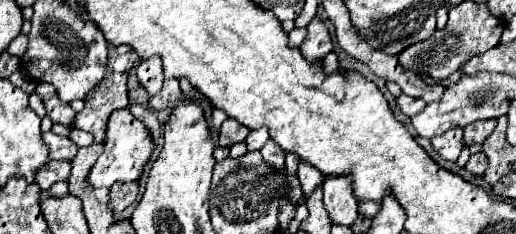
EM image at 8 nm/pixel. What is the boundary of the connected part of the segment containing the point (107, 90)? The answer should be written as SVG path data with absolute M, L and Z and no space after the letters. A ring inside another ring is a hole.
M109 44L109 58L107 58L107 68L105 68L105 76L99 84L95 84L95 88L91 88L91 92L85 96L85 106L83 110L75 116L73 126L81 128L85 132L91 132L95 136L95 140L103 140L105 136L105 128L107 128L107 120L111 116L113 110L117 108L125 108L129 104L127 98L127 74L131 68L135 68L139 64L139 56L127 48L127 46L113 46Z

